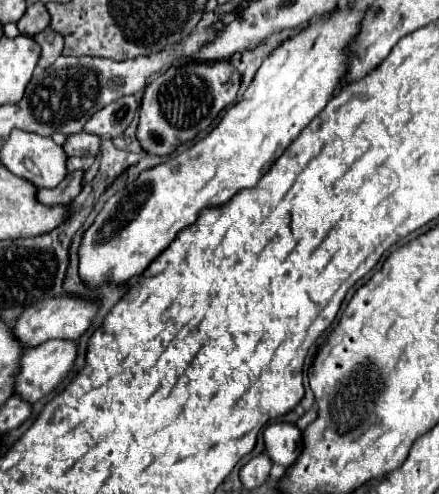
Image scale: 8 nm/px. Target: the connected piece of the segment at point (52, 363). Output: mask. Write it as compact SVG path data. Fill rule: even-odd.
M52 339L38 347L28 347L22 355L22 371L16 377L16 393L28 401L38 401L40 397L54 391L72 371L78 355L78 343L72 339Z

